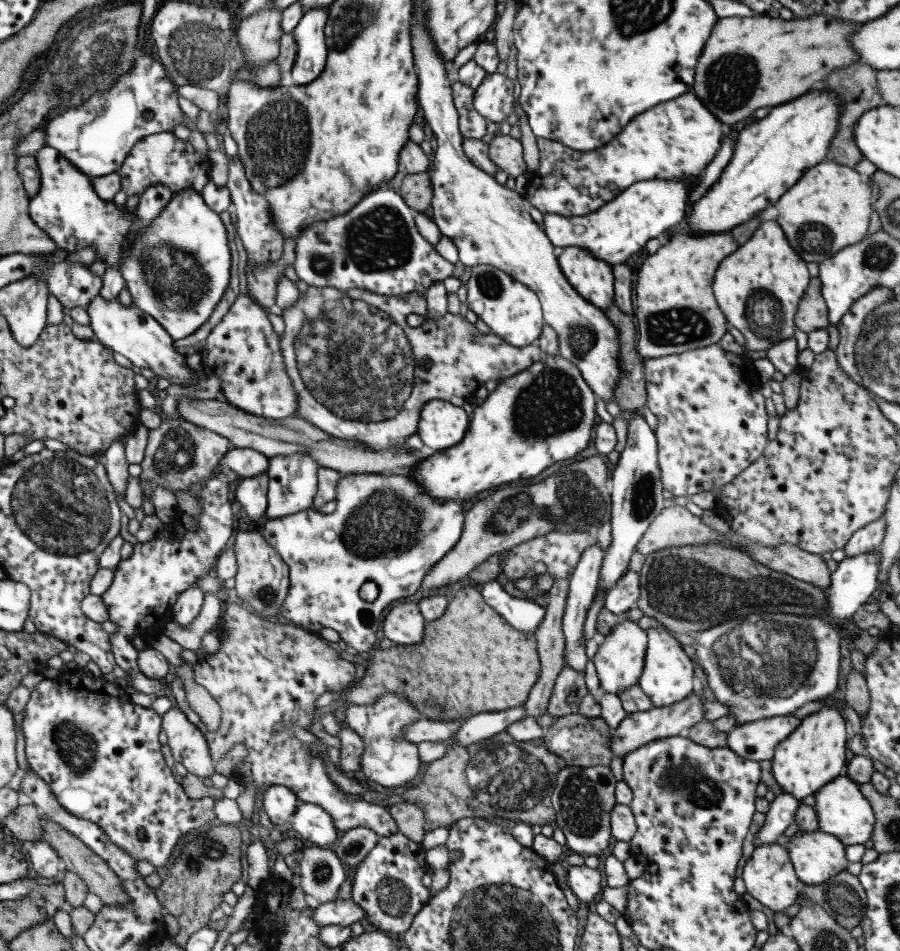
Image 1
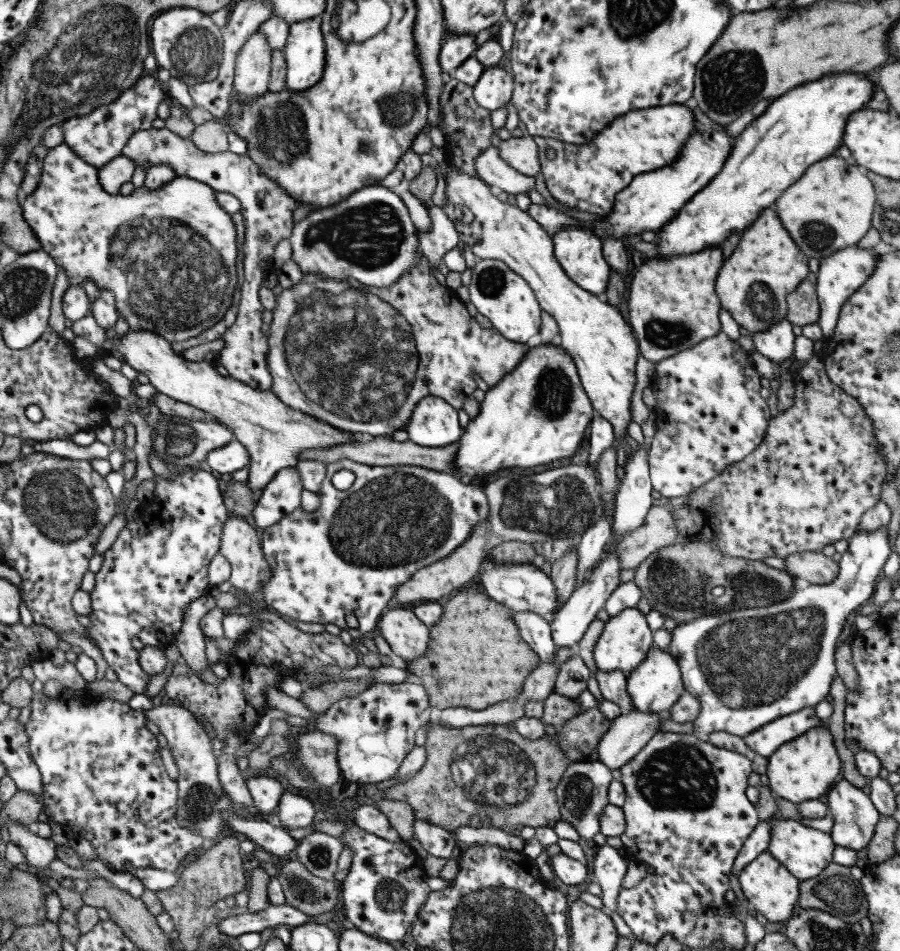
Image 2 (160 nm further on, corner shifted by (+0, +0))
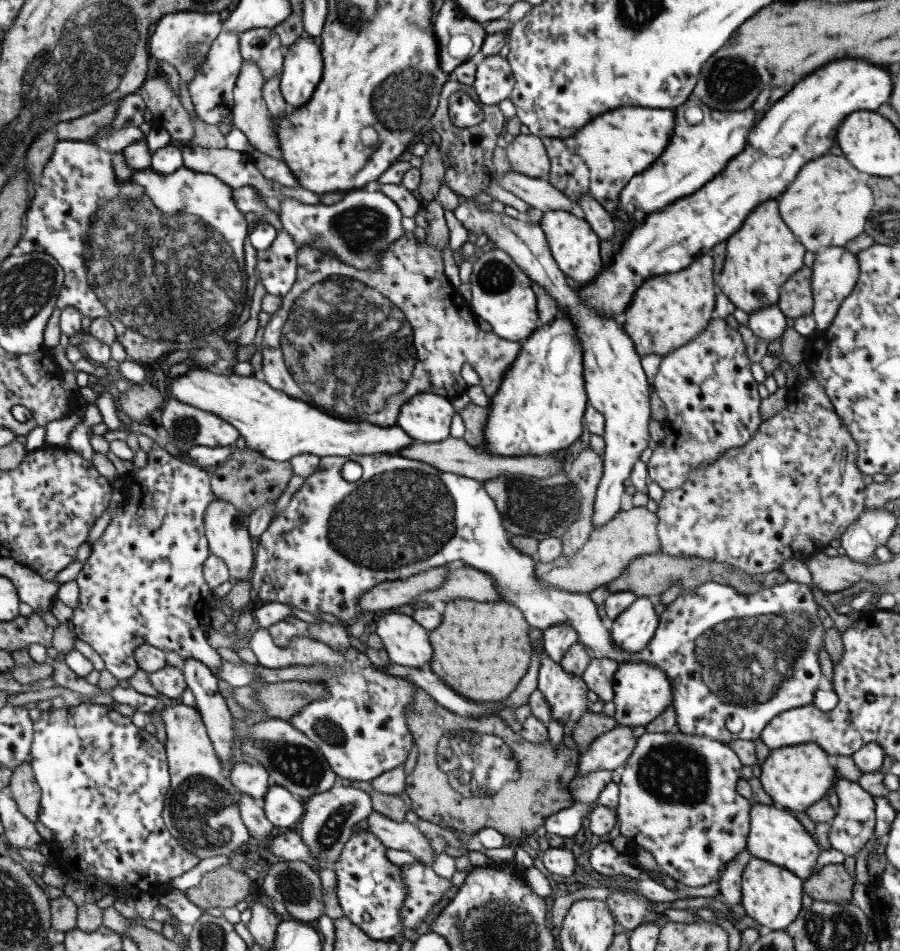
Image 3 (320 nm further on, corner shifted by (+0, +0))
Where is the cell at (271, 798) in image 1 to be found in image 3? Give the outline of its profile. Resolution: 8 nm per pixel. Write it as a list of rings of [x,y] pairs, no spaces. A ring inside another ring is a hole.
[[[244,761],[233,763],[229,772],[230,784],[236,791],[244,793],[247,797],[263,800],[263,794],[269,788],[267,784],[269,776],[263,767],[255,763]]]

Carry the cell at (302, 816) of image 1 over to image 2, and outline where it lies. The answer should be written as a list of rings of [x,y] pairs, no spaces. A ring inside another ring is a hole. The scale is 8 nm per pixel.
[[[283,791],[277,804],[277,818],[285,829],[297,829],[309,826],[313,822],[315,810],[305,797]]]

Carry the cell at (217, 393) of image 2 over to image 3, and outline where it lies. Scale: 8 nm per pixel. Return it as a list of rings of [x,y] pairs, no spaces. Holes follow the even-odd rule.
[[[191,370],[169,382],[169,392],[183,404],[194,406],[227,422],[243,437],[245,446],[275,462],[285,462],[297,454],[318,457],[369,456],[395,452],[416,442],[401,428],[379,428],[367,422],[345,422],[324,414],[309,403],[273,390],[264,380],[253,376],[213,374],[212,371]]]

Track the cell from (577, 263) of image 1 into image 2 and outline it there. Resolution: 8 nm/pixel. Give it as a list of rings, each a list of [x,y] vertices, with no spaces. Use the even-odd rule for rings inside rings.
[[[565,225],[550,237],[554,257],[571,281],[595,296],[605,292],[610,268],[603,258],[601,241],[583,225]]]

